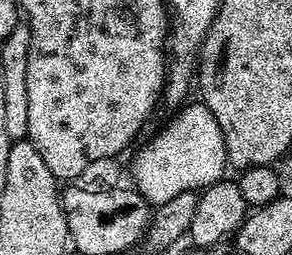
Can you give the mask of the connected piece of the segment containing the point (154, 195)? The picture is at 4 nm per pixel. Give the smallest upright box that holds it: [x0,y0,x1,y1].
[130,103,228,207]

